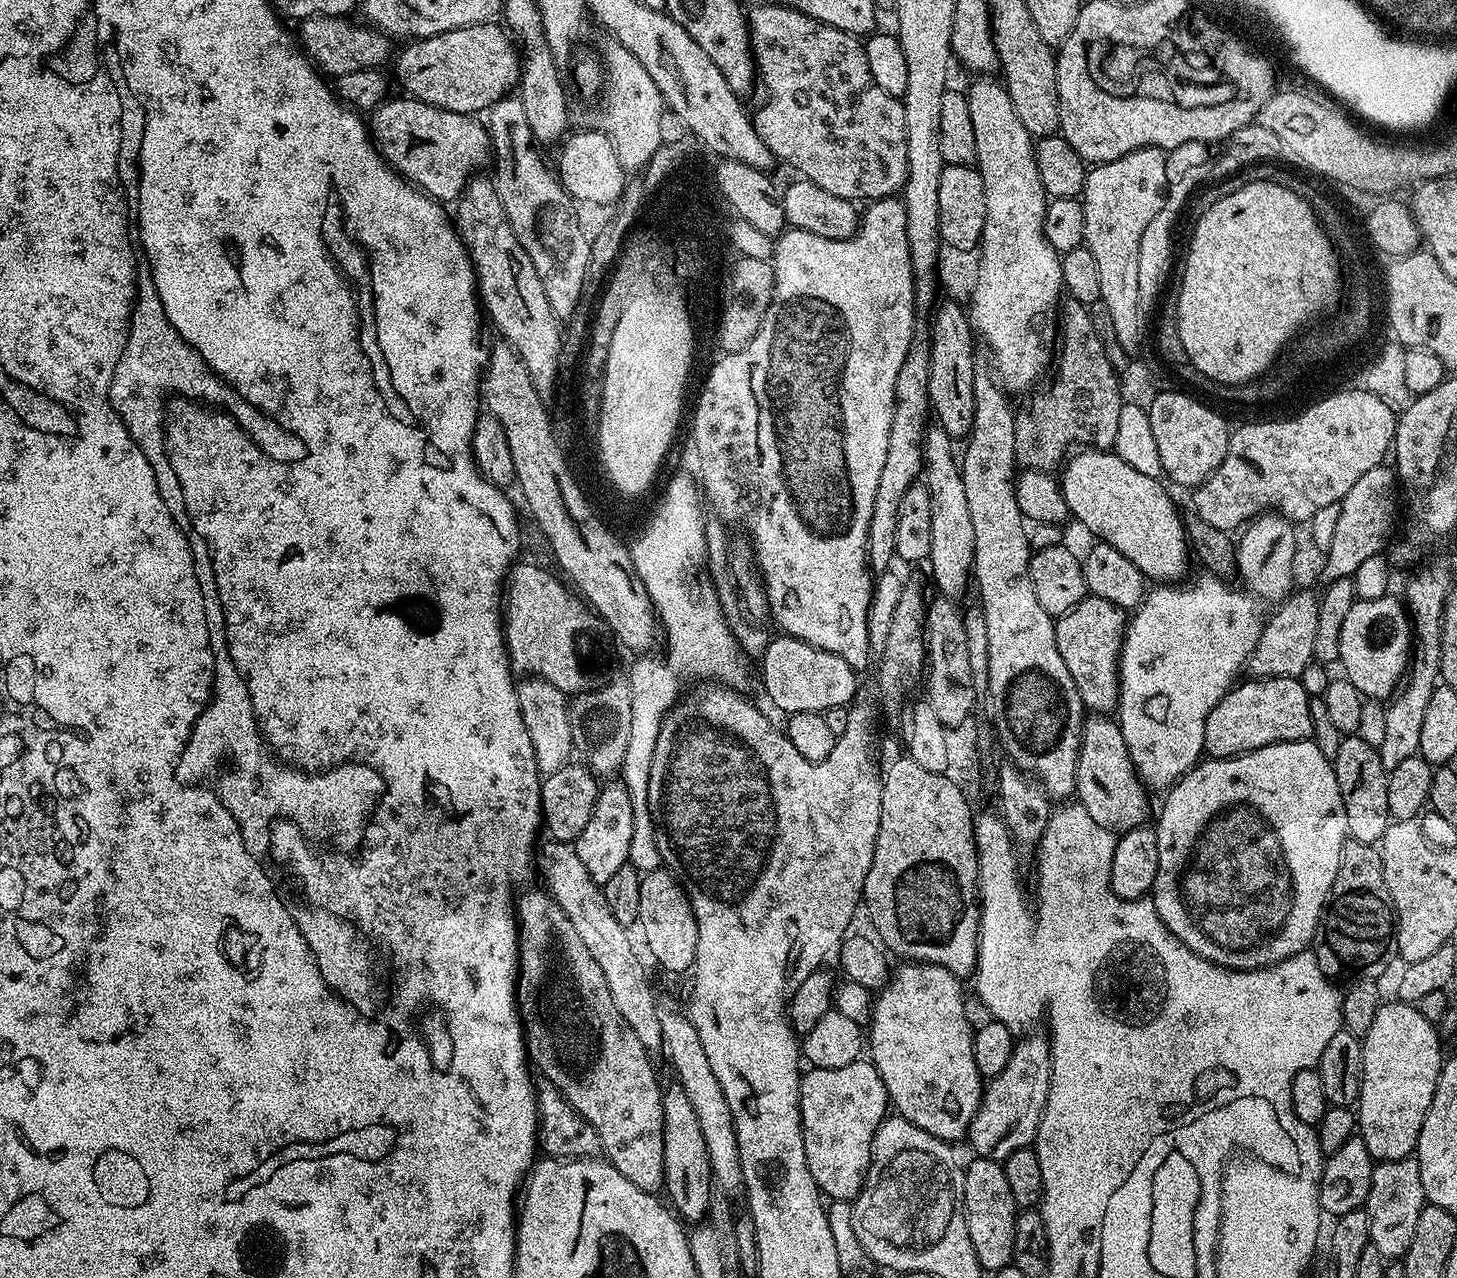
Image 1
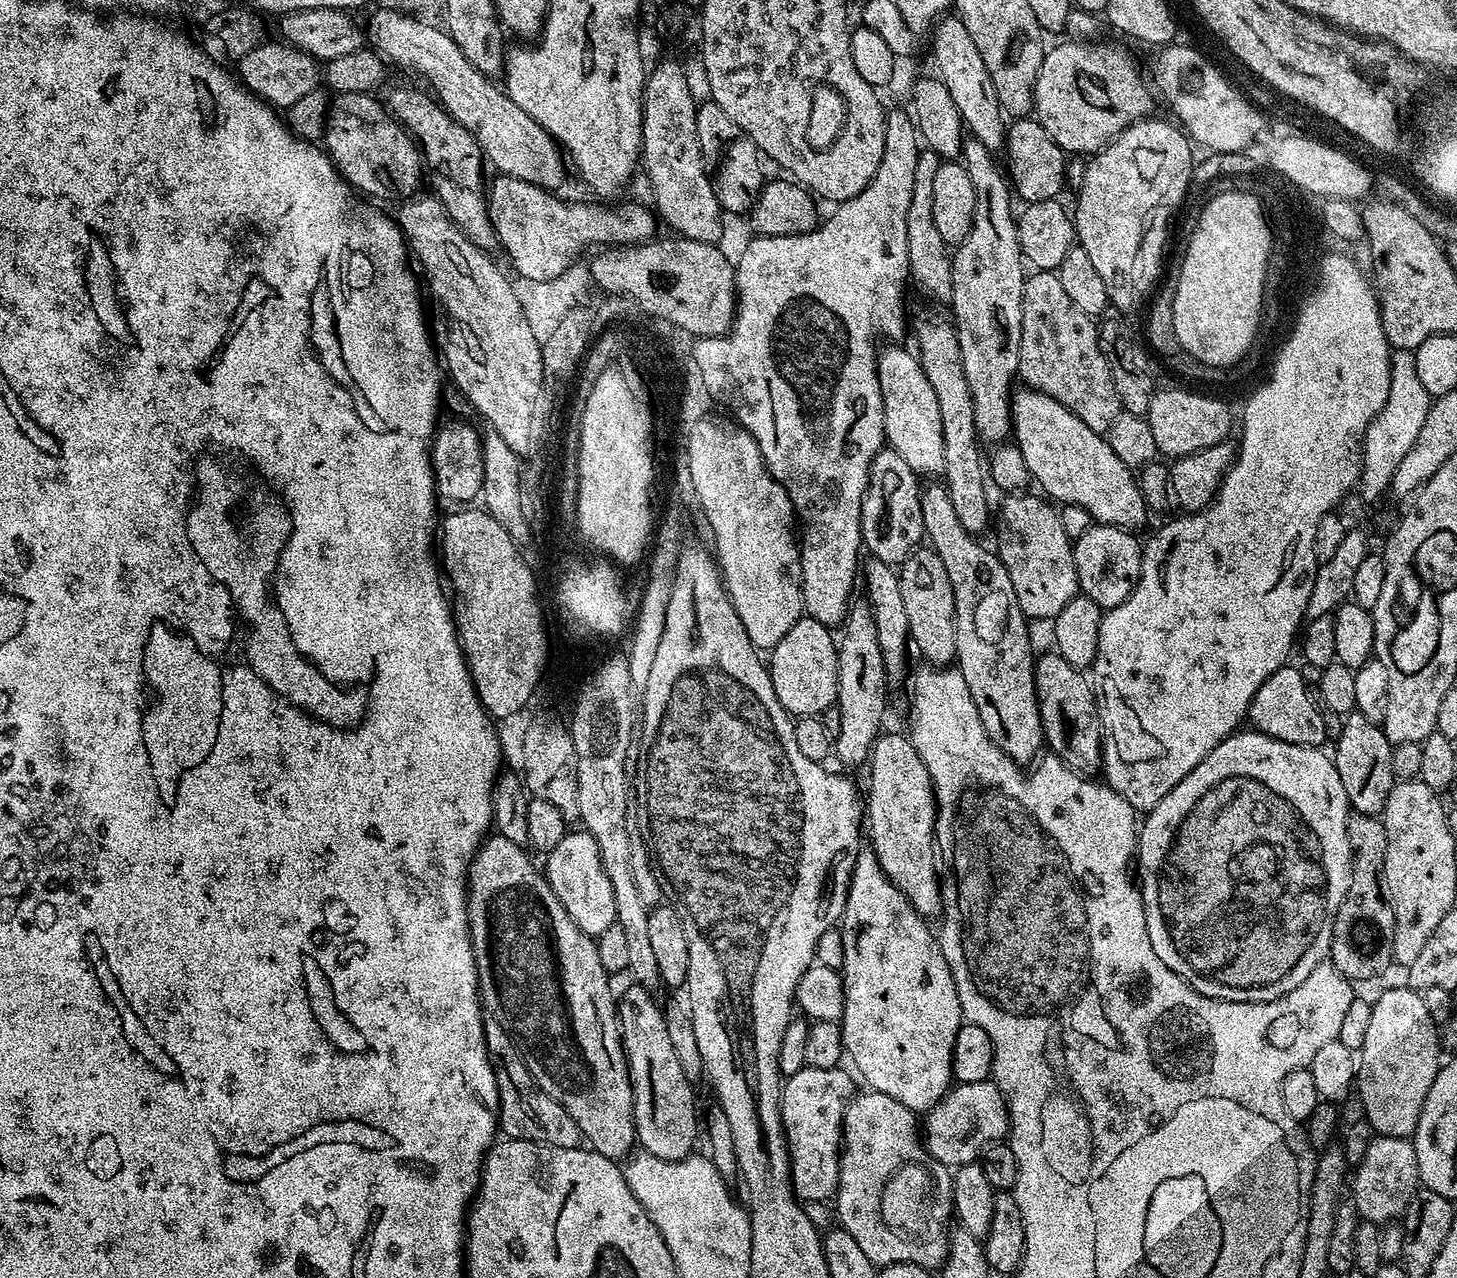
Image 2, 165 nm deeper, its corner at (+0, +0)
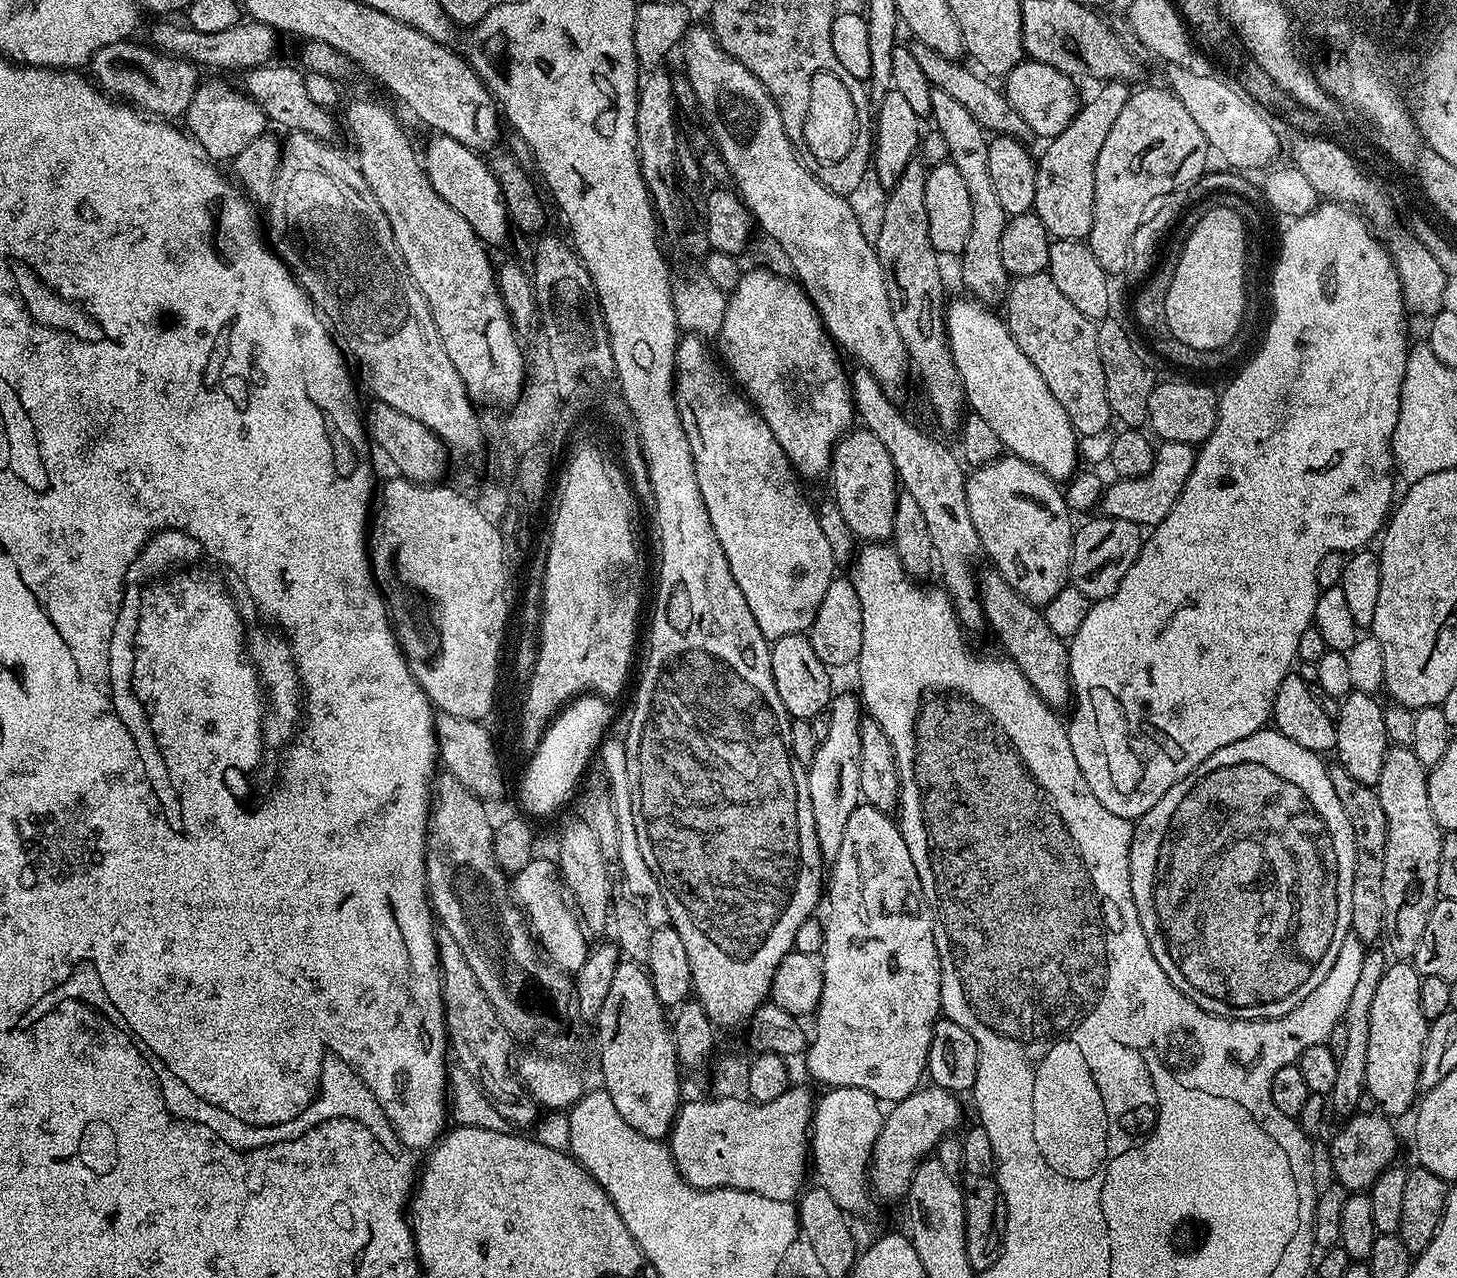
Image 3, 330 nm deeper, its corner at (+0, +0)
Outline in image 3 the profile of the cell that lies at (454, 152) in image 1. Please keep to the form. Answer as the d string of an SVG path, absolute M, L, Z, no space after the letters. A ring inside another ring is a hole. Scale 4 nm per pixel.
M269 62L258 68L247 69L243 73L243 91L251 96L254 102L258 102L258 106L273 125L281 124L282 127L288 128L287 130L306 132L325 142L331 141L333 139L331 136L336 132L333 113L318 102L314 102L310 94L306 94L304 72L299 67L291 68L288 64L276 63Z

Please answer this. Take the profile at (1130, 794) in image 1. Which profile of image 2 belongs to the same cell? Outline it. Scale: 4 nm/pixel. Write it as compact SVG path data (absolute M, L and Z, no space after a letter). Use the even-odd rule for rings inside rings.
M1049 650L1045 656L1037 655L1034 667L1040 721L1051 755L1057 756L1081 776L1095 777L1102 768L1102 729L1093 681L1081 669L1066 662L1066 658L1062 658L1055 650Z

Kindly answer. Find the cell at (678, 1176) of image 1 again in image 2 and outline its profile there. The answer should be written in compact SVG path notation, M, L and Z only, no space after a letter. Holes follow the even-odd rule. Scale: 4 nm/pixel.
M635 982L629 983L630 986L624 993L618 996L618 1015L620 1018L620 1040L624 1044L624 1053L628 1059L628 1073L632 1083L632 1105L634 1106L634 1126L636 1127L636 1139L639 1147L643 1151L654 1154L663 1160L685 1160L687 1156L693 1155L696 1144L696 1124L698 1128L698 1112L696 1116L696 1096L692 1093L692 1084L688 1081L688 1076L684 1073L684 1064L680 1061L680 1056L676 1053L676 1044L672 1041L672 1032L668 1029L668 1024L664 1021L664 1012L656 1005L656 1000L649 989L643 988L641 984Z

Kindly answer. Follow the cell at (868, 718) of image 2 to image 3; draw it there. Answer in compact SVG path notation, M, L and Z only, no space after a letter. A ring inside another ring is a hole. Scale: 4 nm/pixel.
M848 692L842 693L841 696L840 693L833 695L832 703L827 709L830 714L830 730L827 731L826 738L819 741L820 749L813 754L812 765L807 765L806 768L810 806L814 810L814 828L818 834L820 856L828 866L836 863L838 850L842 850L842 834L846 834L846 822L850 822L850 814L854 814L862 800L860 795L862 704L853 693L852 696Z

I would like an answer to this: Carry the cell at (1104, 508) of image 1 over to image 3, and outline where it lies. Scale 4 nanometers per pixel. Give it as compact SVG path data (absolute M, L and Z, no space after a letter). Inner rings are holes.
M967 299L956 300L953 304L951 301L946 308L949 348L961 376L967 407L994 429L994 434L998 434L1011 455L1030 462L1054 481L1067 481L1078 468L1078 434L1066 410L1062 410L1062 402L1058 402L1058 398L1050 394L1050 386L1042 382L1042 374L1034 370L1034 362L1030 362L1030 358L1026 358L1026 354L1018 350L1018 342L1014 342L1008 332L1007 323L1001 317L999 320L981 301Z

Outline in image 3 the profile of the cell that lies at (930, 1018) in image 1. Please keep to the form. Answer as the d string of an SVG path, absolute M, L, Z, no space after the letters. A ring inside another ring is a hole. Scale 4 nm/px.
M864 802L854 810L854 814L850 814L850 822L846 822L846 834L842 834L842 850L838 850L836 863L830 868L830 879L826 884L826 904L827 900L828 917L823 917L822 920L824 925L824 950L822 953L824 981L822 982L822 998L814 1013L816 1036L814 1032L806 1049L808 1072L814 1079L821 1080L828 1088L861 1088L874 1094L877 1101L880 1102L901 1100L921 1087L928 1070L930 1038L934 1034L937 1020L942 1016L940 959L938 958L938 946L934 942L932 907L929 906L927 895L922 890L922 882L918 878L914 858L910 858L910 850L902 838L900 825L889 813L880 812L871 804Z

